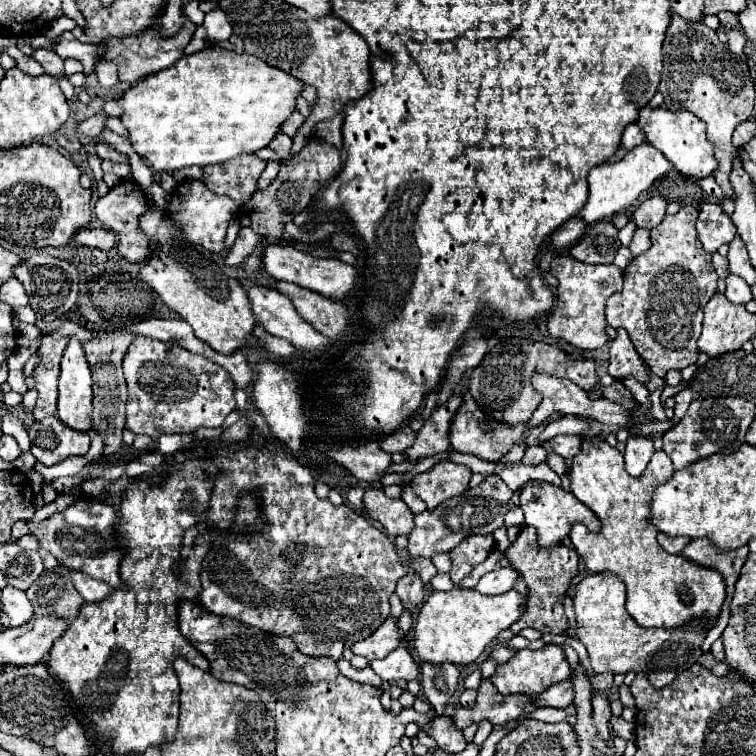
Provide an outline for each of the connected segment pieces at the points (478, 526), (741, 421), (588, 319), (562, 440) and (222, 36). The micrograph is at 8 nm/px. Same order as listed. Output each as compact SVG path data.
M485 476L485 480L477 488L445 500L435 510L415 514L415 528L409 534L407 546L409 554L431 558L437 552L453 550L463 538L471 534L491 534L493 530L503 526L503 518L509 512L511 496L511 488L499 476Z
M721 396L721 398L695 400L691 402L689 410L679 420L679 424L663 434L663 452L673 460L675 470L681 470L691 462L697 462L713 454L731 454L739 450L741 444L745 444L745 432L755 420L753 412L755 412L755 404L745 398Z
M555 256L551 262L551 274L559 280L559 290L557 290L557 300L553 310L547 316L547 330L557 336L567 340L569 344L581 348L581 350L595 350L607 344L607 334L605 334L605 300L613 294L619 292L623 286L623 272L613 266L593 266L585 262L577 262L571 256Z
M559 436L559 438L553 438L549 444L555 450L555 454L559 454L561 458L573 458L581 450L579 436Z
M215 8L211 12L205 14L205 22L203 22L209 40L211 42L219 42L219 40L229 40L231 36L231 24L225 18L225 12L221 8Z

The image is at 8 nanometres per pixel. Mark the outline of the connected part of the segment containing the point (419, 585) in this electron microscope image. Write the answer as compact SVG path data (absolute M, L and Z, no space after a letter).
M411 572L405 578L401 578L397 582L395 594L401 598L405 610L411 610L411 612L417 610L421 606L421 602L425 600L425 588L423 588L423 582L421 582L419 574Z

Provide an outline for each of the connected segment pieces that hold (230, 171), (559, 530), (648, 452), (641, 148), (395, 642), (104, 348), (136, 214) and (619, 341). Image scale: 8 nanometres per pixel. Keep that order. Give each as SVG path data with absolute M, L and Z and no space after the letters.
M245 154L245 158L233 158L221 166L203 166L201 180L213 194L223 194L237 204L245 204L255 194L257 180L265 166L267 162L255 154Z
M525 484L521 488L521 510L525 514L525 524L537 528L541 548L549 548L563 542L563 538L569 534L575 522L583 522L589 530L601 530L601 522L593 514L593 510L587 508L583 502L579 502L571 492L565 492L561 486Z
M631 434L625 450L625 470L631 476L639 476L647 468L653 452L653 440L649 436Z
M643 142L639 146L635 146L631 152L627 152L627 156L615 164L601 164L595 166L589 172L589 198L587 198L587 206L581 208L581 214L577 214L577 218L581 218L583 222L591 224L591 222L599 222L605 216L613 216L615 212L631 206L641 192L645 192L657 178L661 178L667 170L671 168L671 162L651 144Z
M387 618L383 626L377 628L375 634L371 634L361 642L355 642L351 646L351 652L357 656L365 656L369 662L373 662L377 658L385 658L391 650L399 646L399 642L401 642L401 636L399 636L397 622L393 622L393 618Z
M113 332L113 334L105 334L105 338L111 340L91 340L87 344L83 344L91 374L93 374L93 426L97 430L97 434L105 440L105 454L115 454L123 440L121 440L121 432L125 428L125 402L127 402L127 386L125 386L125 378L123 378L123 356L125 350L129 348L131 340L135 338L133 334L127 332Z
M121 180L117 186L113 186L107 196L99 198L95 204L95 216L101 222L103 228L113 230L117 234L117 248L121 252L123 258L127 258L129 262L143 262L151 256L151 242L149 238L145 238L143 230L137 226L141 214L149 212L149 204L145 198L145 192L133 182L133 180Z
M617 328L617 338L611 342L609 354L611 354L611 358L609 358L607 372L613 378L635 376L639 382L647 380L649 368L645 366L645 362L637 354L633 342L629 340L629 334L623 328Z

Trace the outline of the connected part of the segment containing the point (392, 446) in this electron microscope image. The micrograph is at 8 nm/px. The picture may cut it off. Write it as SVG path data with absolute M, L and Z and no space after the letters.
M401 426L393 434L385 434L385 438L379 440L379 446L381 450L393 454L393 452L403 452L405 448L409 448L413 440L415 440L415 432L409 426Z

